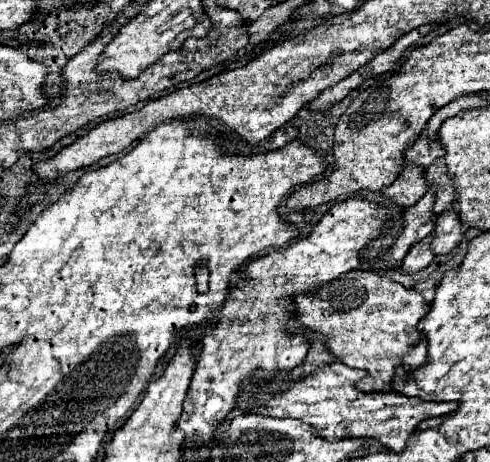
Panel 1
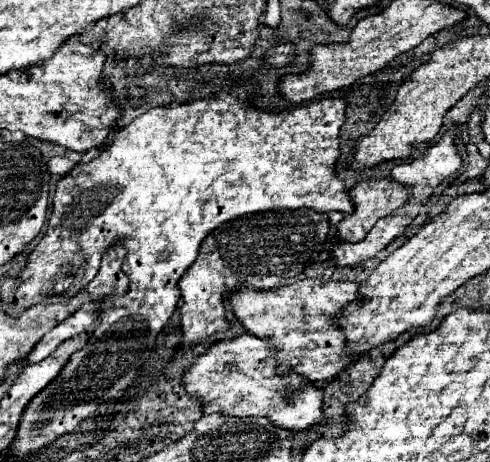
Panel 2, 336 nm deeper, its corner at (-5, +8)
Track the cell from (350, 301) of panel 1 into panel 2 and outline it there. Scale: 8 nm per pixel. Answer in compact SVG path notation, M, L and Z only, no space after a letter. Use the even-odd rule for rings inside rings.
M316 278L298 280L288 286L278 286L272 290L248 290L240 286L230 294L230 306L234 316L252 336L270 342L276 350L278 372L294 370L306 376L308 382L324 382L338 376L348 364L346 344L338 328L338 312L358 300L358 284L354 282L318 282Z

